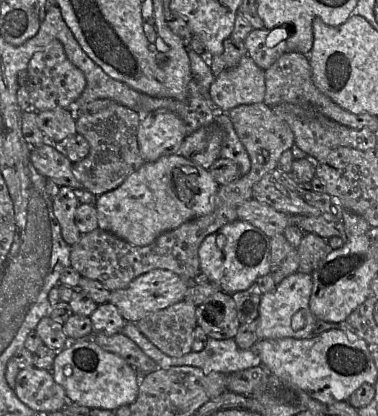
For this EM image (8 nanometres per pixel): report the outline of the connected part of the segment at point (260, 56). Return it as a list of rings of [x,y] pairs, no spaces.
[[[254,29],[244,40],[248,56],[262,70],[267,70],[280,56],[288,52],[286,41],[282,41],[273,47],[268,47],[266,39],[271,33],[268,29]]]

